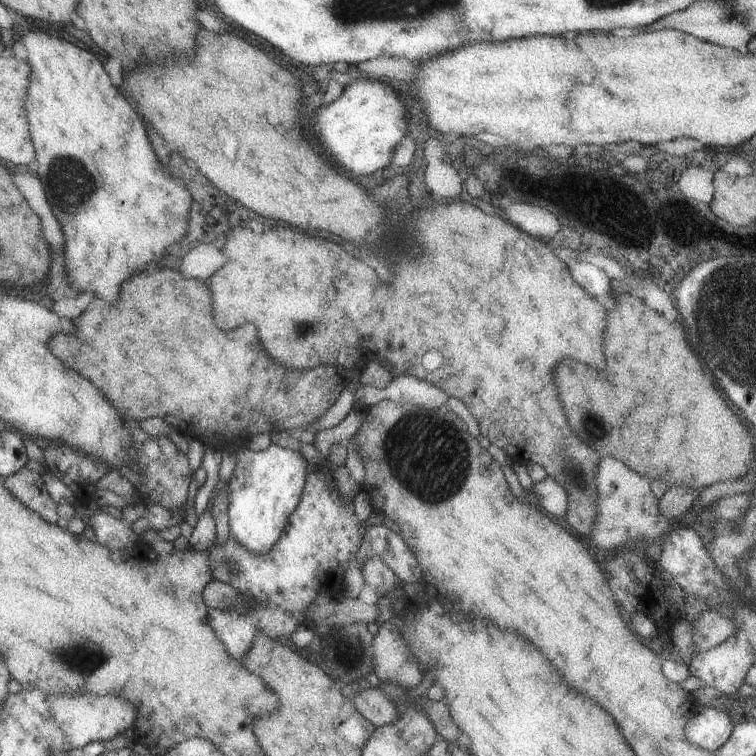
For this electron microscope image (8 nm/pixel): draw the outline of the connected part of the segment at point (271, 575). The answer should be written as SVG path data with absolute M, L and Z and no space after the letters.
M317 467L308 471L301 500L295 506L295 510L289 514L277 542L273 544L273 548L269 552L251 554L241 544L237 544L231 536L221 544L217 544L215 539L211 548L206 551L209 557L211 578L239 590L249 600L247 602L249 608L243 614L237 610L207 609L209 626L233 660L241 660L241 656L245 656L245 652L253 644L257 632L265 634L271 640L287 640L297 626L306 624L305 610L317 598L317 594L334 595L340 594L342 590L342 574L345 574L345 564L356 556L363 532L367 530L368 526L365 525L365 521L356 517L352 500L347 502L339 494L337 482L333 479L332 474L323 469L323 467Z

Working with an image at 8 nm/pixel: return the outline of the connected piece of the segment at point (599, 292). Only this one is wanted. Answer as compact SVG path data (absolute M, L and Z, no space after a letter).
M583 261L573 262L569 266L569 274L591 296L603 296L603 294L612 296L615 293L611 291L611 279L595 265Z

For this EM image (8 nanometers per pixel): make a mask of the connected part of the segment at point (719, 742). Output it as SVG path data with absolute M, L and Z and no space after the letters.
M711 705L698 708L683 728L685 740L709 752L719 750L729 738L737 718L725 708Z

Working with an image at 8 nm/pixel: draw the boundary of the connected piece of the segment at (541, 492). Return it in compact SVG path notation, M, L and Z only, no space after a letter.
M549 475L540 482L533 483L528 493L535 498L533 504L539 504L547 514L564 514L567 510L567 493Z

